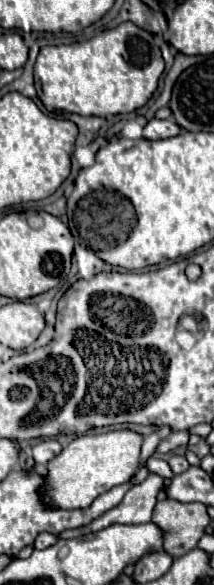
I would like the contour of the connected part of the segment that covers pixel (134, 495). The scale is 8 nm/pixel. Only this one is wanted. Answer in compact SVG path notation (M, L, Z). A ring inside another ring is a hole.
M150 474L142 484L132 486L126 492L126 496L122 498L122 502L118 506L114 506L112 510L108 510L104 516L96 518L88 526L64 530L56 536L60 539L74 539L82 534L88 534L88 532L102 530L110 524L144 524L152 516L152 510L156 504L156 494L162 486L164 486L164 480L158 474Z

